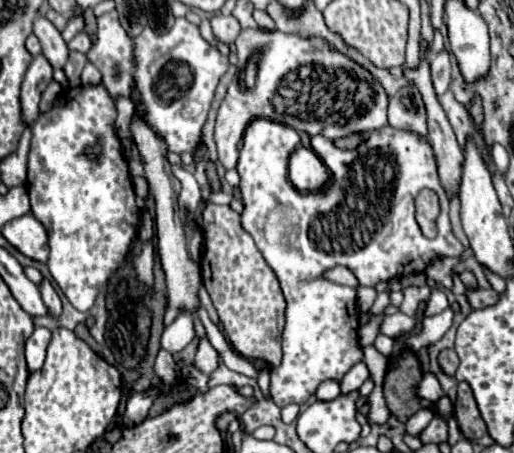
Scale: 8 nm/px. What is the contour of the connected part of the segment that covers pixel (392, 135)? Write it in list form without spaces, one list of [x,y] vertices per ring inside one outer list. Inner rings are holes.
[[[255,119],[245,129],[243,147],[237,163],[237,171],[241,175],[241,201],[245,203],[241,225],[255,239],[257,249],[261,251],[269,267],[275,271],[287,301],[287,323],[283,329],[283,361],[277,369],[271,369],[271,397],[279,407],[285,407],[289,403],[307,403],[323,381],[341,381],[353,365],[363,361],[363,349],[357,337],[359,311],[355,305],[355,289],[325,279],[323,275],[327,269],[343,265],[353,271],[363,285],[375,287],[379,281],[395,279],[395,275],[405,277],[415,271],[421,273],[435,257],[461,257],[465,251],[451,231],[449,197],[437,177],[433,149],[423,139],[417,139],[417,135],[413,135],[411,131],[397,131],[385,125],[373,131],[363,147],[353,151],[335,147],[323,135],[311,137],[311,147],[317,155],[327,155],[327,169],[337,171],[337,179],[325,191],[305,195],[293,187],[287,171],[289,153],[299,145],[299,141],[301,139],[295,129],[269,119]],[[425,187],[437,193],[441,205],[435,239],[427,239],[415,219],[415,197]]]

